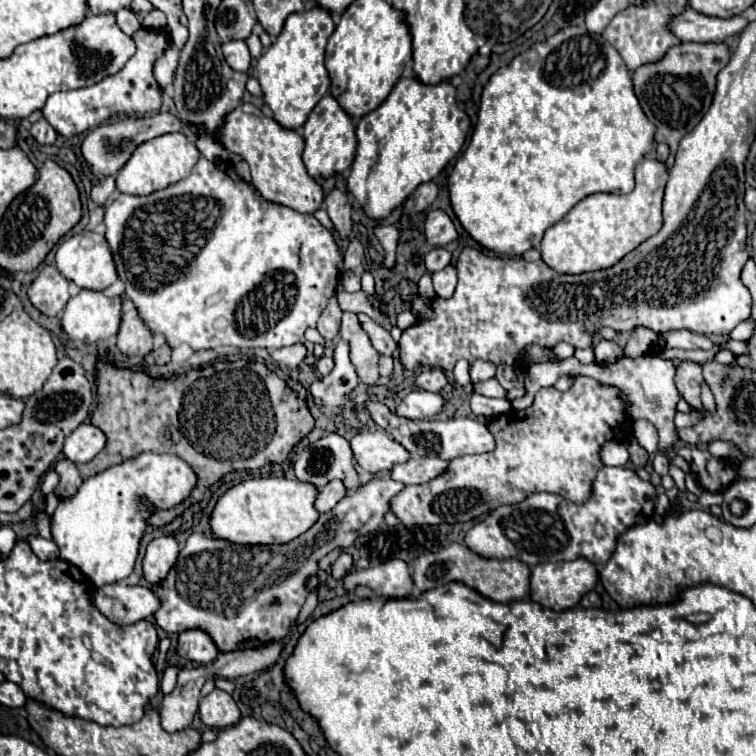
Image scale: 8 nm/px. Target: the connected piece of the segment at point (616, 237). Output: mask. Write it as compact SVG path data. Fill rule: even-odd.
M657 158L643 160L635 168L635 190L629 194L597 192L575 204L555 226L547 228L541 240L541 260L561 274L595 272L613 266L641 242L661 230L661 200L667 184L667 164Z

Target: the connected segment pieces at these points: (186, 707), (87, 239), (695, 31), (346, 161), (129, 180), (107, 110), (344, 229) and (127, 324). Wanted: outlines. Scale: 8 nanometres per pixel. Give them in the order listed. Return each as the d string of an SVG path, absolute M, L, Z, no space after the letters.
M207 666L179 670L175 690L163 698L161 708L159 708L161 726L167 732L183 730L193 722L193 716L199 704L199 692L207 678L209 678Z
M81 232L75 236L69 236L67 240L63 240L57 248L55 254L55 262L59 272L75 282L79 288L89 288L89 290L105 290L107 286L111 286L117 280L117 270L115 270L115 262L113 262L113 254L111 248L107 246L107 240L103 234L95 234L95 232Z
M687 8L671 20L673 34L683 42L723 42L727 36L739 34L747 26L743 16L713 18Z
M323 96L319 104L311 110L305 126L303 126L303 138L305 138L305 150L303 150L303 162L313 178L329 178L333 174L345 172L353 158L355 158L355 124L353 118L335 102L335 98Z
M181 132L161 134L159 138L147 140L135 148L131 158L125 162L125 166L117 174L117 190L123 194L135 194L135 196L147 196L155 190L163 190L191 174L191 168L199 160L197 146Z
M139 28L131 38L135 38L137 52L127 62L127 66L119 70L119 74L103 78L103 82L97 82L95 86L69 92L55 92L51 94L51 98L47 98L43 106L43 118L61 136L71 138L87 130L93 130L101 126L105 120L109 120L113 114L123 112L127 116L143 116L149 112L157 112L161 108L161 88L153 78L153 64L169 48L169 32L165 28Z
M333 188L327 198L325 198L325 210L329 218L335 224L335 230L347 240L349 234L353 232L353 222L351 222L351 202L345 192L339 188Z
M137 308L123 314L117 346L129 358L143 358L153 350L153 332L139 318Z

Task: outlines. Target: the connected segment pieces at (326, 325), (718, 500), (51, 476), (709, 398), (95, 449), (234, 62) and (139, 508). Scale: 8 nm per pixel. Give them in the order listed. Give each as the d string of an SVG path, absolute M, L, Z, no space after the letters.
M333 296L327 304L327 308L323 310L319 322L317 322L317 330L321 336L337 336L339 334L339 320L341 320L341 310L337 304L337 296Z
M704 491L699 497L699 503L705 508L709 508L713 505L721 505L723 502L723 494L721 492L711 493Z
M49 470L49 472L45 474L43 482L41 482L41 492L47 496L47 494L51 494L51 492L55 490L57 484L59 484L59 476L57 476L57 472L55 472L55 470Z
M707 382L701 384L701 402L703 402L705 412L715 412L715 398L713 398L711 388L707 386Z
M81 424L65 440L63 454L71 462L89 462L105 448L105 434L93 424Z
M231 40L223 44L223 56L225 62L235 70L235 72L247 72L249 70L249 48L245 44L245 40Z
M139 454L135 458L129 458L117 466L111 466L105 472L99 472L97 476L83 482L79 492L67 500L61 500L55 514L51 516L51 532L53 542L59 546L61 558L75 564L95 586L111 584L117 580L123 580L131 574L135 558L139 554L139 542L147 526L147 516L151 510L159 508L173 508L177 506L189 492L195 488L197 476L191 470L187 462L183 462L177 456L171 454Z

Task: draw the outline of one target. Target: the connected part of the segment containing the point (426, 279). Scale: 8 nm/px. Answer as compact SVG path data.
M425 272L425 274L419 278L417 286L419 286L419 296L421 296L421 298L431 298L431 294L435 294L433 282L431 282L431 274L429 274L429 272Z

